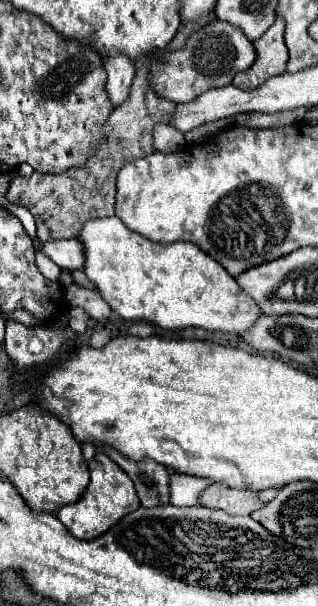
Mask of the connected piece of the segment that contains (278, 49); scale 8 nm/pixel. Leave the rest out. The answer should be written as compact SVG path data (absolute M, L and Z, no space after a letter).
M277 16L273 26L261 38L257 38L253 42L253 46L257 50L257 60L253 62L253 66L249 70L235 74L235 78L233 78L235 86L251 90L255 86L261 86L267 78L285 72L289 54L287 54L285 42L283 42L283 32L285 32L285 20L281 16Z

